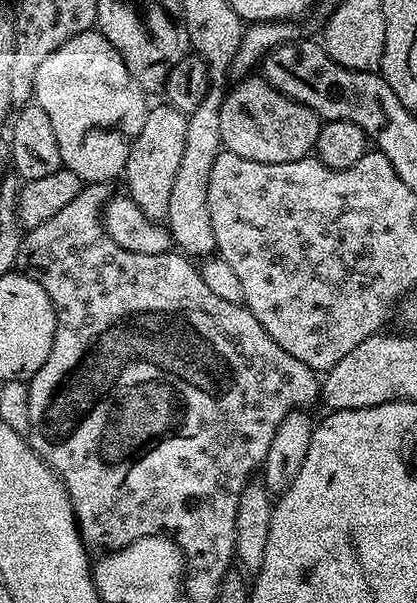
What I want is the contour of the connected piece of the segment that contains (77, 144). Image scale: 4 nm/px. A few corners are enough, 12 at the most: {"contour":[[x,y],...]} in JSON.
{"contour":[[104,34],[60,43],[36,71],[64,168],[125,174],[148,108]]}

